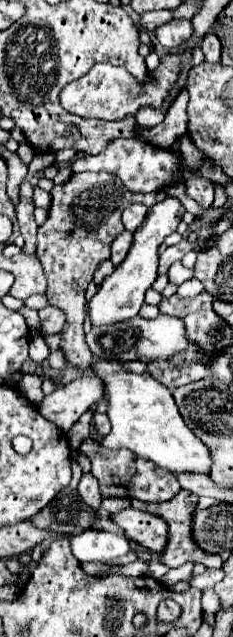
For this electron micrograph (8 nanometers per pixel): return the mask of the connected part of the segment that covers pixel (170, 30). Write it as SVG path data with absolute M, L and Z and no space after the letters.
M174 19L166 25L160 25L156 29L156 39L166 47L166 49L178 49L182 43L186 43L194 33L194 27L190 21Z

